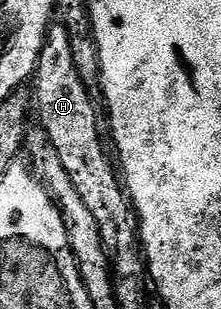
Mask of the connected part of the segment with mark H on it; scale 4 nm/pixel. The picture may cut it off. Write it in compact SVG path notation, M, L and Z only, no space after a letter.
M62 22L52 23L47 32L47 41L39 55L39 67L33 77L34 84L33 98L37 103L38 123L49 134L51 144L57 146L61 166L65 166L69 178L73 178L73 186L77 186L81 202L85 202L93 218L97 218L97 230L101 230L101 238L109 249L115 276L149 280L139 239L139 215L135 213L131 197L121 183L112 153L110 156L103 145L105 132L99 129L99 112L91 101L92 93L77 72L67 27Z

